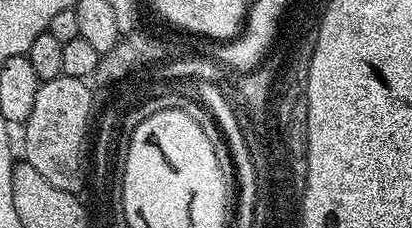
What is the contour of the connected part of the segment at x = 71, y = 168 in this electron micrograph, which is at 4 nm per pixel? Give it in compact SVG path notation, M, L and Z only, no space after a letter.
M58 77L40 85L33 112L23 130L22 157L48 184L62 190L82 191L83 145L87 142L87 121L91 118L91 90L81 78Z

